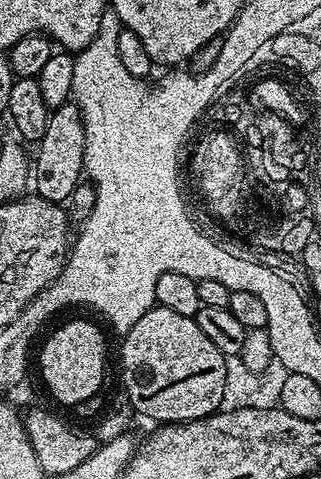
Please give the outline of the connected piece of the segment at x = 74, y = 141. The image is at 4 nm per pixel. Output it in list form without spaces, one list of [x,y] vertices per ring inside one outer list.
[[[67,102],[51,111],[48,130],[44,130],[44,138],[37,141],[36,148],[38,157],[32,160],[33,191],[48,202],[65,205],[84,176],[84,122],[77,104]]]

